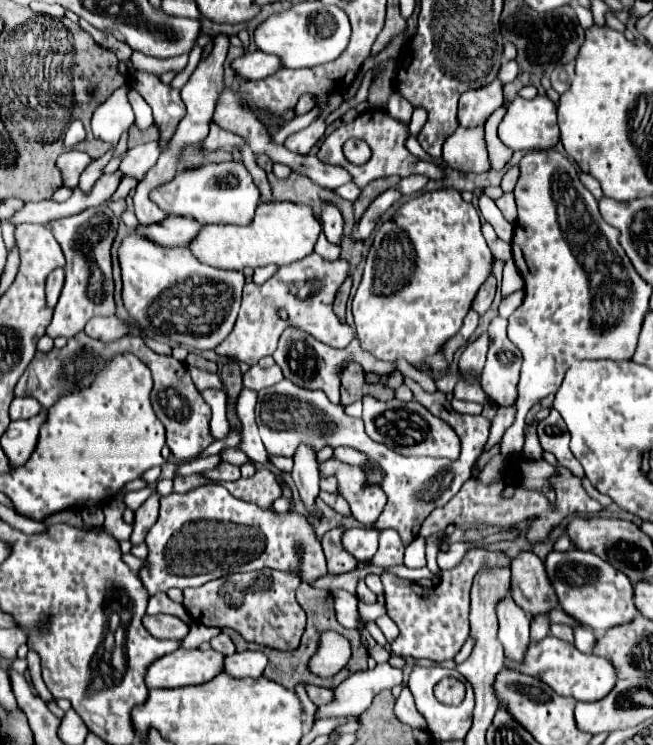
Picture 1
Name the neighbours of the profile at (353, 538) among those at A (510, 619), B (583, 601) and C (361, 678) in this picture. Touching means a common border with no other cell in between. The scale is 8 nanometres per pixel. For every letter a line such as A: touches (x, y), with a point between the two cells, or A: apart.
A: apart
B: apart
C: apart

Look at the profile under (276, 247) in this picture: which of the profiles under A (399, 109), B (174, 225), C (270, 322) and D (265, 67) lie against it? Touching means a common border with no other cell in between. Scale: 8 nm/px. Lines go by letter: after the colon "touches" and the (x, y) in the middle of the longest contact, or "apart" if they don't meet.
A: apart
B: touches (197, 234)
C: touches (296, 260)
D: apart

